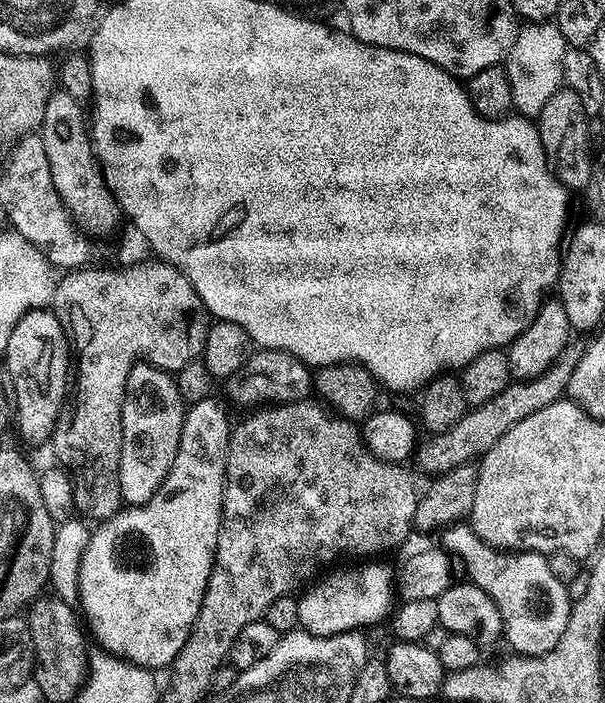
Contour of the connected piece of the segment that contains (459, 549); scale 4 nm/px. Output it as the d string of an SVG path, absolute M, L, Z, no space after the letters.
M468 522L453 523L445 527L442 533L443 547L464 563L468 571L467 579L494 598L504 619L502 636L505 641L508 639L511 651L529 658L543 658L555 652L568 631L574 601L568 596L567 584L554 576L554 570L550 570L548 556L538 552L493 547Z

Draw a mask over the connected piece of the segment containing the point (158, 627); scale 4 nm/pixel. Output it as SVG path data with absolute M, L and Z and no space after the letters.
M216 396L203 399L202 402L191 405L184 414L182 426L182 438L180 449L174 458L172 468L164 480L162 487L157 490L149 504L128 506L116 513L110 519L97 523L91 529L89 544L80 559L79 578L79 603L84 603L83 615L94 620L96 624L96 636L100 639L99 644L109 653L115 653L133 664L143 668L159 670L164 668L176 655L178 657L185 651L188 643L188 635L192 632L192 624L198 618L198 610L202 606L202 598L206 594L206 586L210 582L212 567L216 561L216 547L218 546L218 534L220 533L220 519L222 518L222 506L224 505L224 480L226 479L226 466L228 465L228 439L232 436L233 421L228 421L228 412L222 401Z

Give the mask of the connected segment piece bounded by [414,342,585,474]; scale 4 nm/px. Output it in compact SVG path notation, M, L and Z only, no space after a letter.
M569 342L562 354L558 354L555 362L540 376L535 376L532 380L516 380L508 384L506 390L502 390L502 394L490 398L490 402L469 407L455 426L447 428L445 432L429 435L428 442L417 447L414 460L426 471L432 472L431 474L439 474L454 470L454 466L462 466L490 451L494 442L498 442L498 438L502 438L502 434L506 434L510 426L518 426L522 418L530 418L530 414L542 410L542 406L550 406L567 393L570 374L574 374L578 362L582 362L584 349L583 343Z

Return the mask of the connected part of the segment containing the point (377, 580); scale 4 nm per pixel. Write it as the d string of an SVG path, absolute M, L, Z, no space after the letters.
M366 562L364 566L346 568L344 570L333 569L332 574L320 581L316 586L311 585L304 596L299 597L299 620L307 630L320 636L333 636L336 633L354 632L360 626L368 626L384 617L387 617L391 609L390 600L392 592L394 596L394 574L382 564L382 562Z

